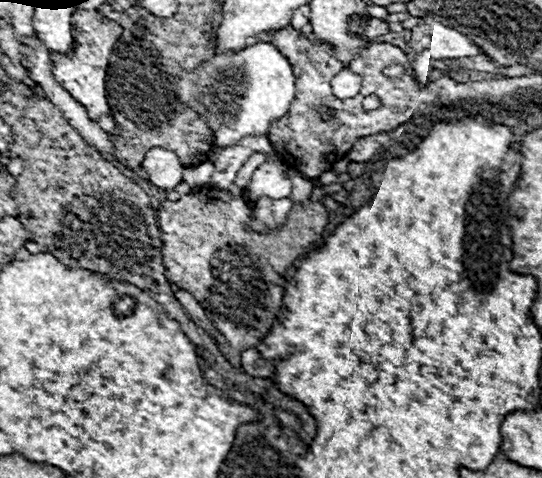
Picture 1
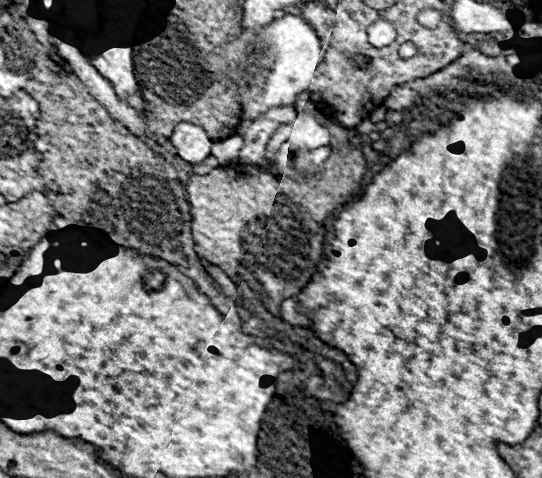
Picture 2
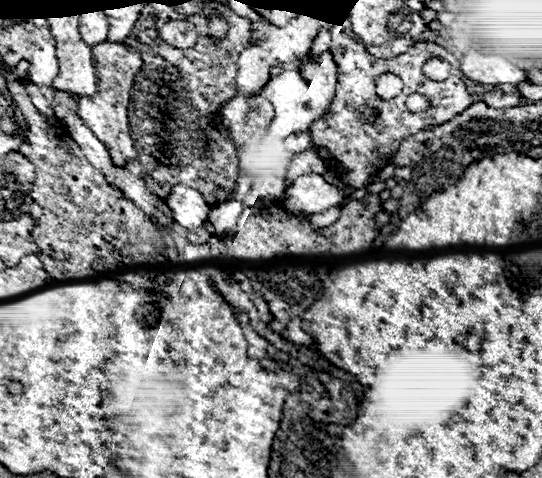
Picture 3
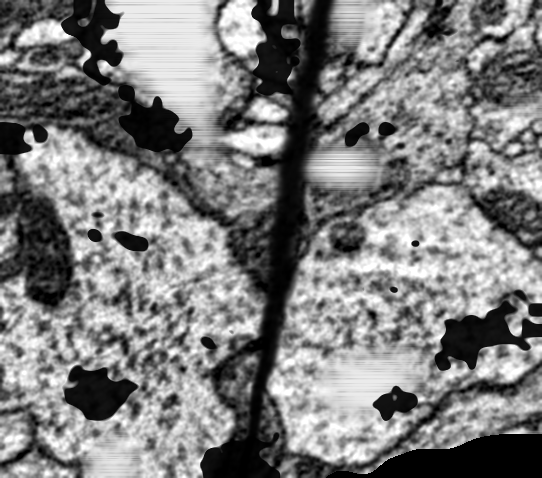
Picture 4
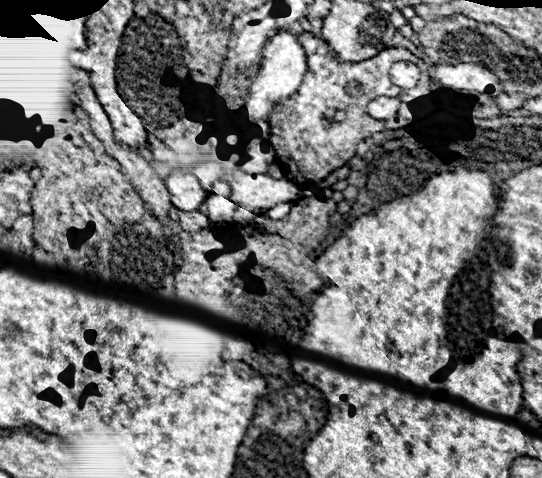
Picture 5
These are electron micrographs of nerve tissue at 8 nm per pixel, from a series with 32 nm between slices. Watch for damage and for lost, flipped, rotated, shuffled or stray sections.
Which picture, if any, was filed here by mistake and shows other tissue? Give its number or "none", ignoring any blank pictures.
none

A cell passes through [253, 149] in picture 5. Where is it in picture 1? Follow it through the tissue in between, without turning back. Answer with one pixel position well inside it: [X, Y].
[238, 276]

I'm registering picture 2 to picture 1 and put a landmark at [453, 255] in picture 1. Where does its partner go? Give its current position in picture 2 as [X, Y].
[486, 229]

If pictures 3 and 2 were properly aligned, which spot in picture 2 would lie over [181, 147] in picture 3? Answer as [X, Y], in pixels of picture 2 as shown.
[186, 87]

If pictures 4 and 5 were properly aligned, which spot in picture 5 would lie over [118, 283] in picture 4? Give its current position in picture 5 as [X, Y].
[397, 334]

